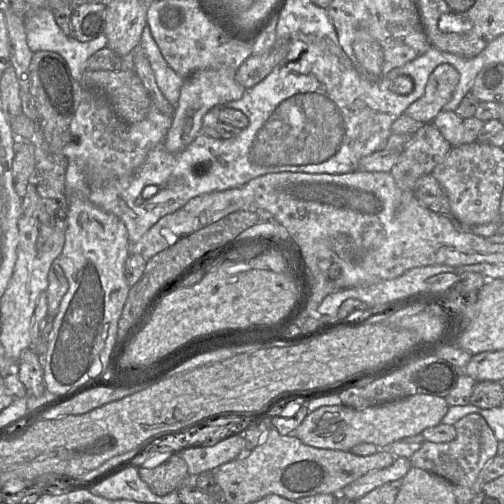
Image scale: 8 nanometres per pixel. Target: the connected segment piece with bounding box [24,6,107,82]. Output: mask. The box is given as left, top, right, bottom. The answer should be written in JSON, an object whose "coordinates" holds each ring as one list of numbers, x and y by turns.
{"coordinates":[[28,6,24,23,29,49,33,53,58,53,67,62,71,75,78,82,86,70,87,59,96,51,107,47,107,37,104,33,88,42,80,42,72,36,67,36,56,23,50,9,30,9]]}

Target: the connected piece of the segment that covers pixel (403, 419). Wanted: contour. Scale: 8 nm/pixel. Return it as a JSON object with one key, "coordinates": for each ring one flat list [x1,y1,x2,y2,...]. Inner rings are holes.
{"coordinates":[[415,394,362,410,343,404,322,406,309,412,293,435,304,444,320,449,350,451,360,443,372,443,380,449,403,437,415,436,426,428,439,425,448,408,445,398,426,394]]}

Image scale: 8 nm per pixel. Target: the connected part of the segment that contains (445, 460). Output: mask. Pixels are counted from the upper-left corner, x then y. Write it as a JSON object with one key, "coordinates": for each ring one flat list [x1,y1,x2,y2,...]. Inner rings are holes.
{"coordinates":[[471,413,454,424,456,438,450,442,433,443,424,441,421,448,411,457,413,467,434,473,455,486,472,488,480,471,497,455,498,441,486,420,477,413]]}

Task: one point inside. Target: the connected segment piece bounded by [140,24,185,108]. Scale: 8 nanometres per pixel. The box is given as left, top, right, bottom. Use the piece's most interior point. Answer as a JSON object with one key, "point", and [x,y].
{"point":[168,81]}

